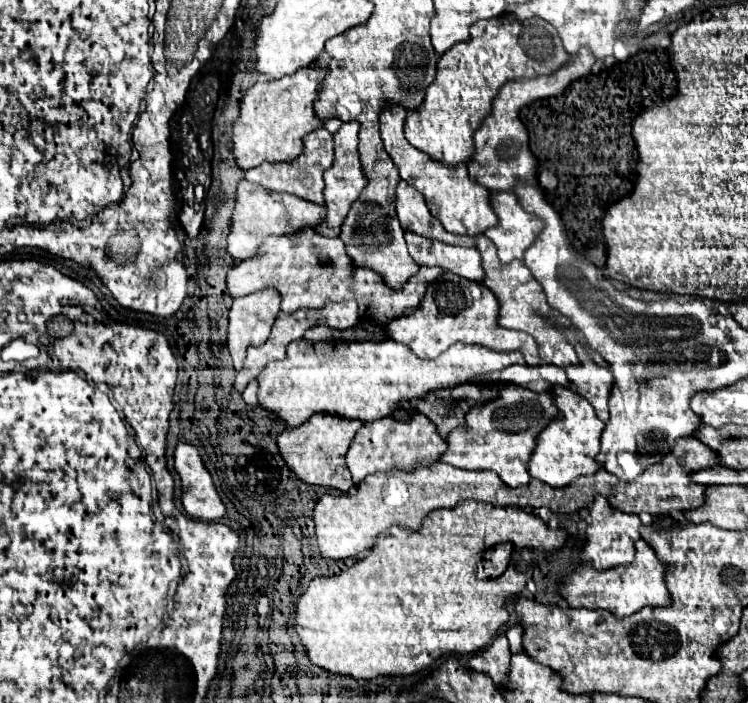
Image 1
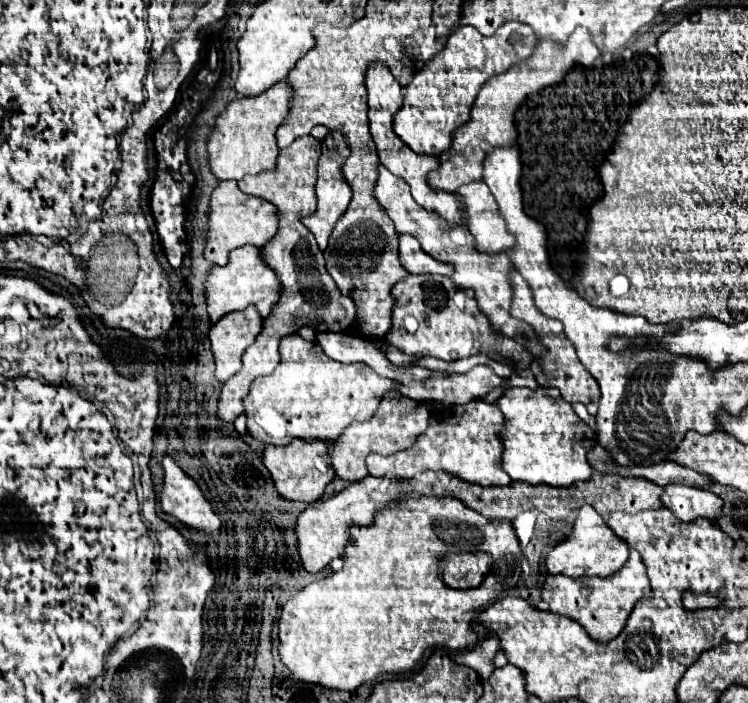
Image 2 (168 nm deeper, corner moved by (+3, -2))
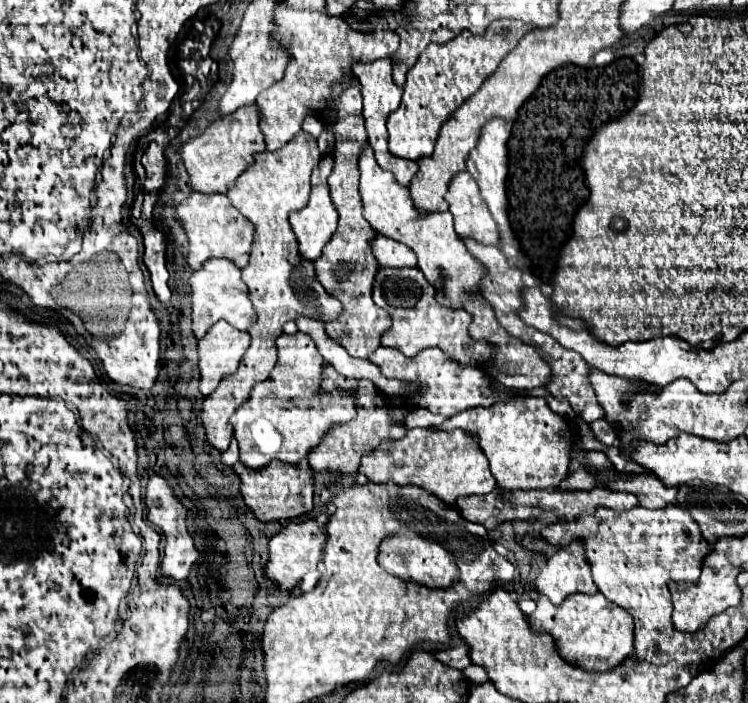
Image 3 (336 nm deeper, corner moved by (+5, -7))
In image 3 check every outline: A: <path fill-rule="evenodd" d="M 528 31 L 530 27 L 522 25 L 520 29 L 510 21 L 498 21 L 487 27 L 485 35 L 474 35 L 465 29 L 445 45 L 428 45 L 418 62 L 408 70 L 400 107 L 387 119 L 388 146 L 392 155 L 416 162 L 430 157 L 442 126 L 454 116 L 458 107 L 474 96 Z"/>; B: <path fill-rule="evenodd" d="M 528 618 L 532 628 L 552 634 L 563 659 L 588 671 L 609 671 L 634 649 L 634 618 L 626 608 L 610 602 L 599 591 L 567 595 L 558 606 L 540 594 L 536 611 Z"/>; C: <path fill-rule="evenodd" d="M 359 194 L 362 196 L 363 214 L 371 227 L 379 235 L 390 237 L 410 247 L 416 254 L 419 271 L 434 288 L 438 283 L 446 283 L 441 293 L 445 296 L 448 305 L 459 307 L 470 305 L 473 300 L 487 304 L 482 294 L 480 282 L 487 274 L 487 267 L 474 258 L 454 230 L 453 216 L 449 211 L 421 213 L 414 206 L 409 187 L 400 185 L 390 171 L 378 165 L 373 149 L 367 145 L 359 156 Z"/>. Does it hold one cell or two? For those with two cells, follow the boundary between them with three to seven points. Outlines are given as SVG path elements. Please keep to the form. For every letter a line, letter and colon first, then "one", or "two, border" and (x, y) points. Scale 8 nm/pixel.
A: one
B: one
C: one

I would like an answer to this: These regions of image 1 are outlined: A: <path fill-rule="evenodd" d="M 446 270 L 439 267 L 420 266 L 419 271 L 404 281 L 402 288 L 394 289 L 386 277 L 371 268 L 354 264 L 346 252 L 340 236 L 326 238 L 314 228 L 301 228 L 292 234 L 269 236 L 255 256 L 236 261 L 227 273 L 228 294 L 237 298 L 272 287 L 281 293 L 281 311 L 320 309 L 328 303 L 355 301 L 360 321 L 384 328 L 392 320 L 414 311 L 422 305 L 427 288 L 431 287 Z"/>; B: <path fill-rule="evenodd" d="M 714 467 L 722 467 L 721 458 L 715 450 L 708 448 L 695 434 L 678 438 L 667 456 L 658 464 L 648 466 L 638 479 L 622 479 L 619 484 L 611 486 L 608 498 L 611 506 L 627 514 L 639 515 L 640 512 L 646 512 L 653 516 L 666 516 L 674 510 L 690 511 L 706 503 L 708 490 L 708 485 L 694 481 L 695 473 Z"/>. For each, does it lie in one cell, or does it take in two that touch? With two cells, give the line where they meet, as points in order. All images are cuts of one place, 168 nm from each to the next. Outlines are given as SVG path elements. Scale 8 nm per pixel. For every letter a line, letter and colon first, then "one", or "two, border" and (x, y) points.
A: one
B: one

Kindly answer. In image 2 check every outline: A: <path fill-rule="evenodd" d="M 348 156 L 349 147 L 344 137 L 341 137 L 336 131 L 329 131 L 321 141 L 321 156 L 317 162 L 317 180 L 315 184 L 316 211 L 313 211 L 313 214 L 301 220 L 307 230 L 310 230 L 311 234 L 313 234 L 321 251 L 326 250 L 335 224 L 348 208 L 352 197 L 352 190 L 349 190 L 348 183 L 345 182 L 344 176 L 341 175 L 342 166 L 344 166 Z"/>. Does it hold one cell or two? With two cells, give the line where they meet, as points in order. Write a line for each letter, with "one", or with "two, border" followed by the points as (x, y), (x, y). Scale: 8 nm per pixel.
A: one

